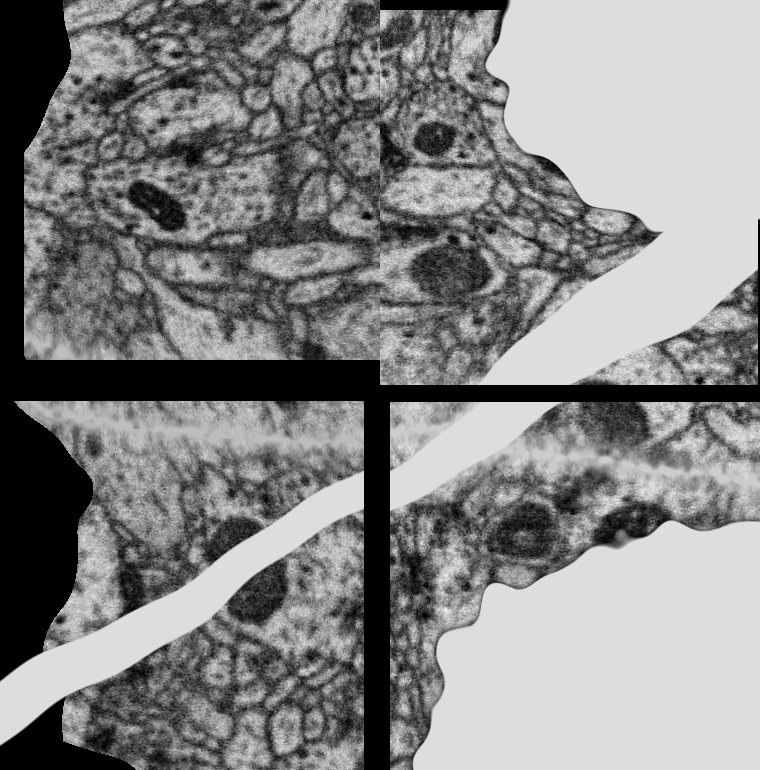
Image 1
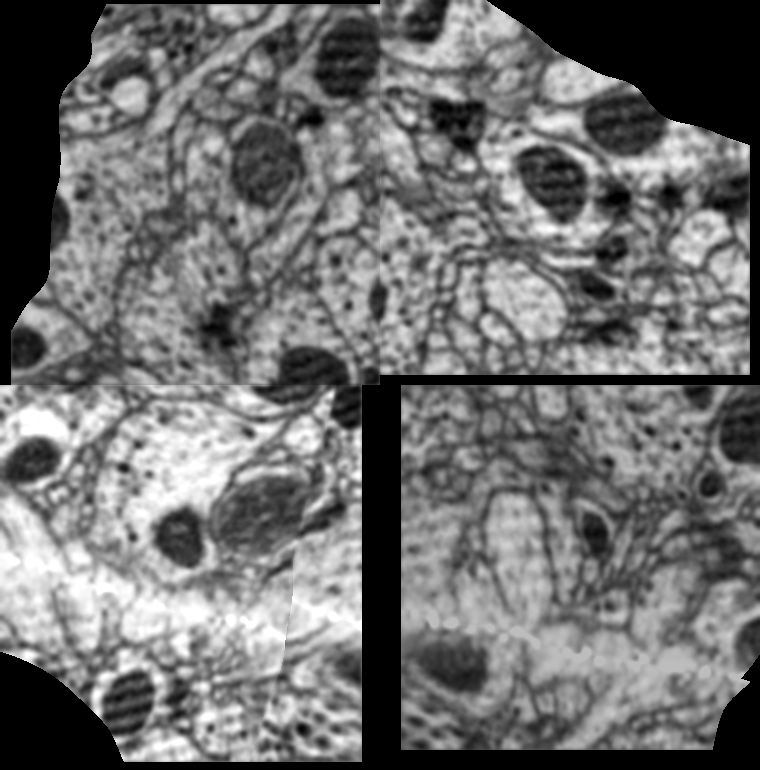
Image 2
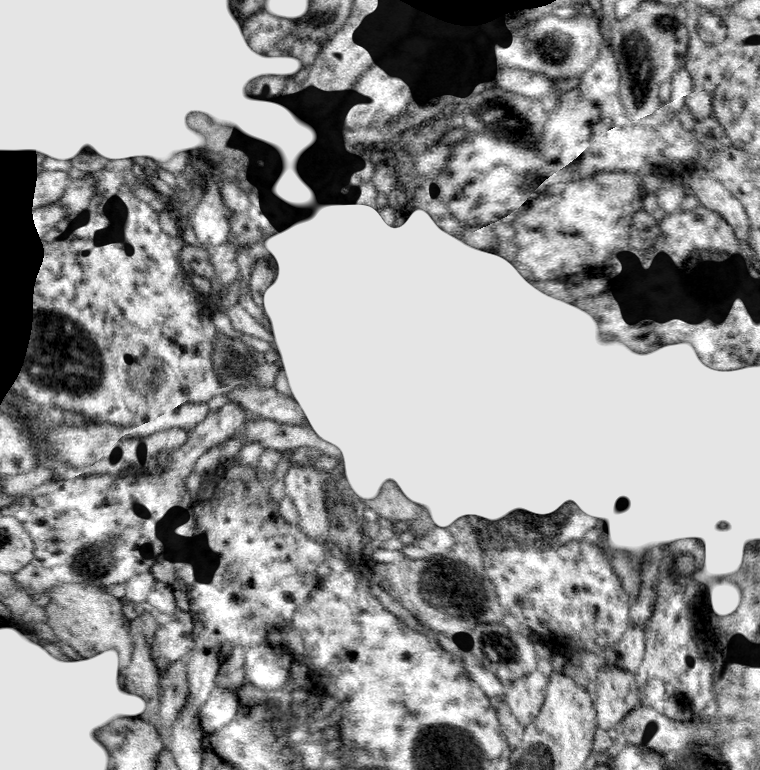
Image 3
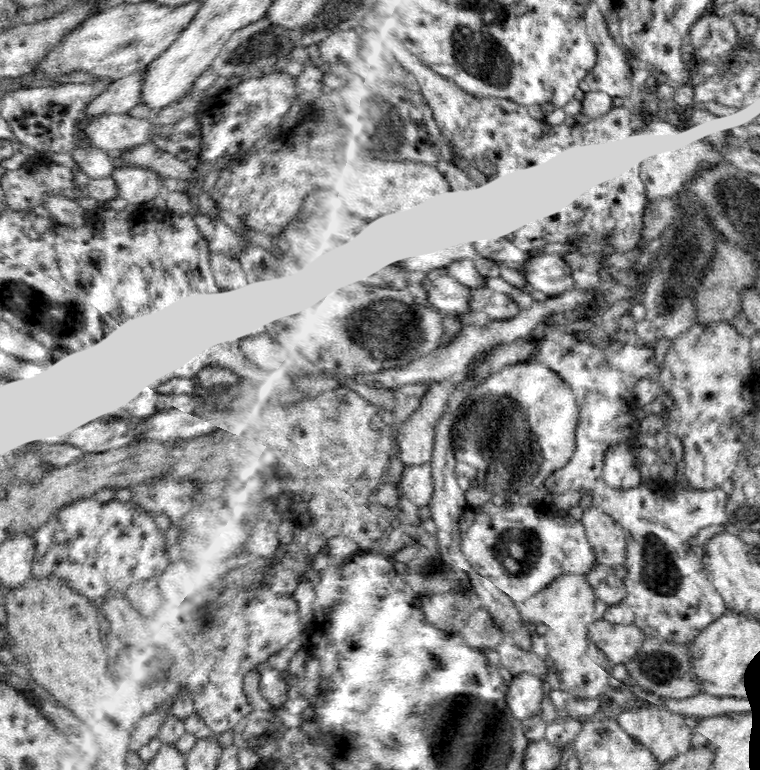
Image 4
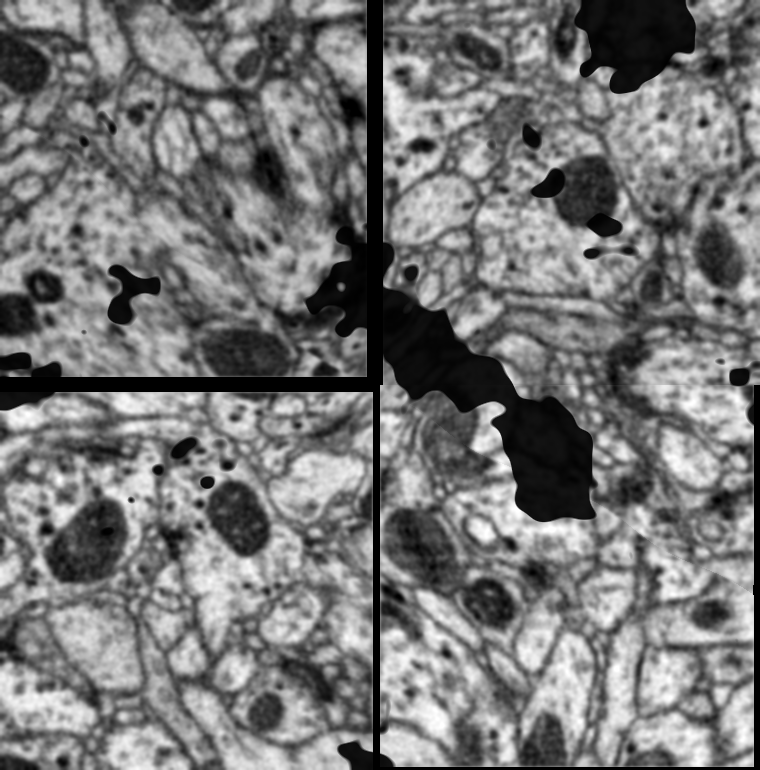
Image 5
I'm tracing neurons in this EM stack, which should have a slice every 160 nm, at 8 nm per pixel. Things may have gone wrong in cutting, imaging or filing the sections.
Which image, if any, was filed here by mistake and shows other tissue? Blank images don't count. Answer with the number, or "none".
none

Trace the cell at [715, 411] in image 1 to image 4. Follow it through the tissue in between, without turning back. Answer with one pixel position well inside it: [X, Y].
[620, 470]

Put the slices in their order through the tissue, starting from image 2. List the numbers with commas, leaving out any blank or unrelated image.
2, 5, 3, 4, 1

